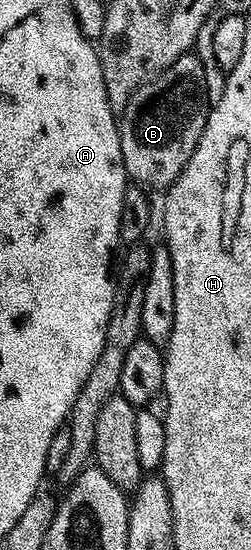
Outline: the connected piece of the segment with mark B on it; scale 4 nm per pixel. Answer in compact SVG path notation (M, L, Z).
M195 53L181 55L154 75L127 101L119 115L125 174L142 189L167 189L187 165L205 128L211 104L203 65Z

